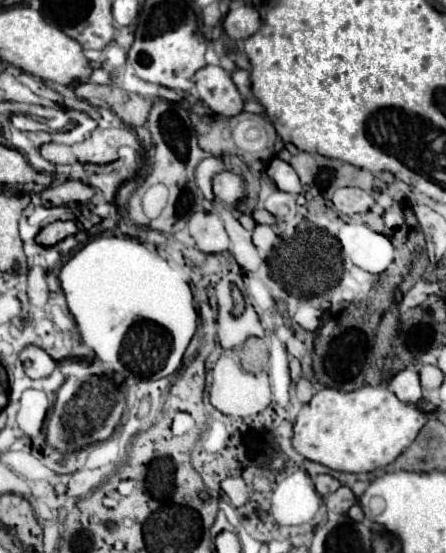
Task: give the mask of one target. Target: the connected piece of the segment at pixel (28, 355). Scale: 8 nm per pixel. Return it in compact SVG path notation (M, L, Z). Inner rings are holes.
M28 345L26 349L22 349L20 361L24 365L26 375L32 377L32 379L48 377L54 371L54 367L56 367L56 361L44 349L34 347L34 345Z

